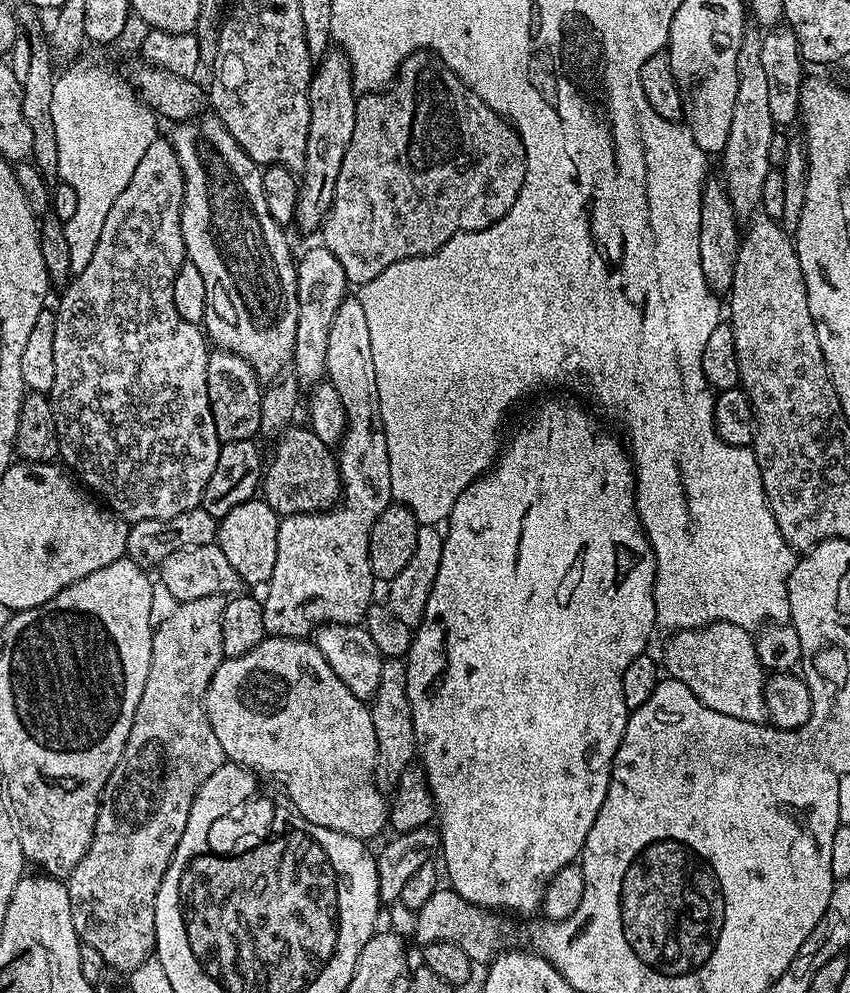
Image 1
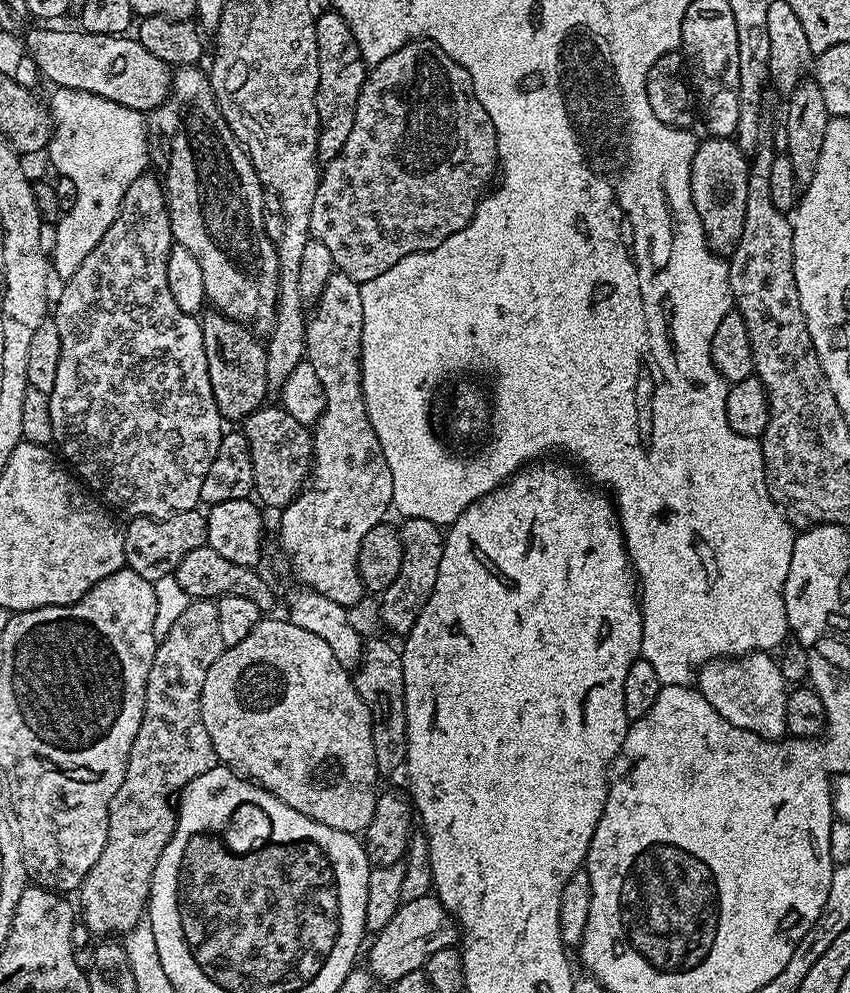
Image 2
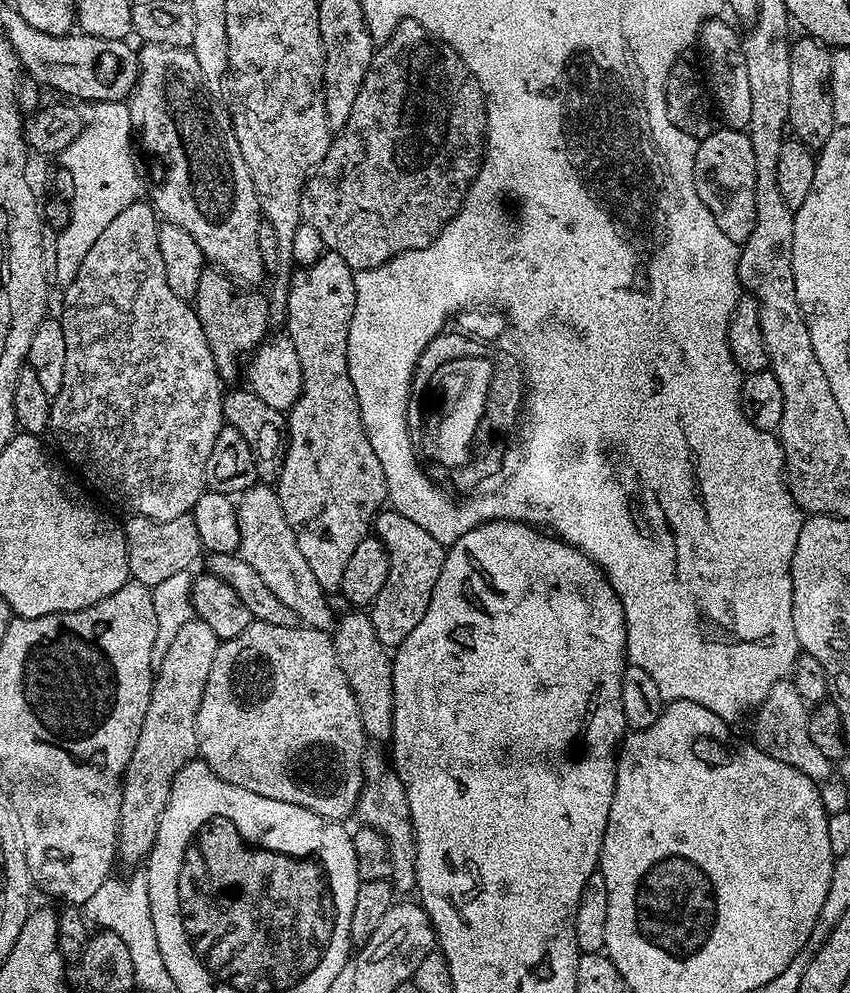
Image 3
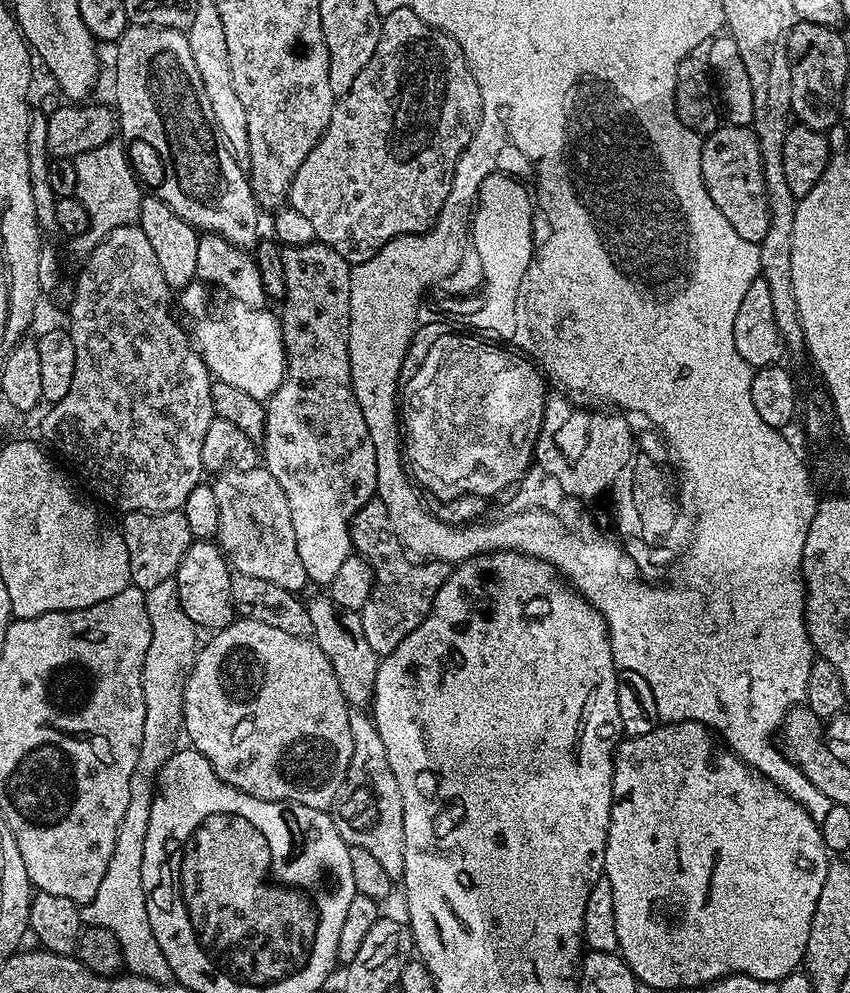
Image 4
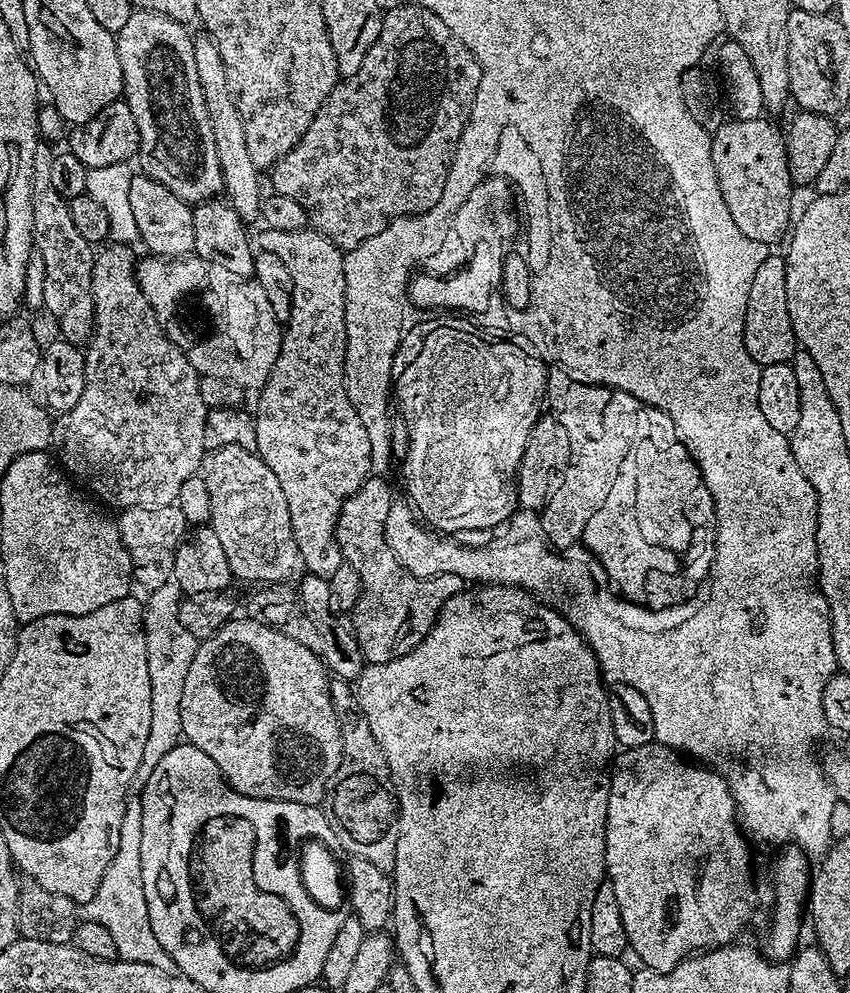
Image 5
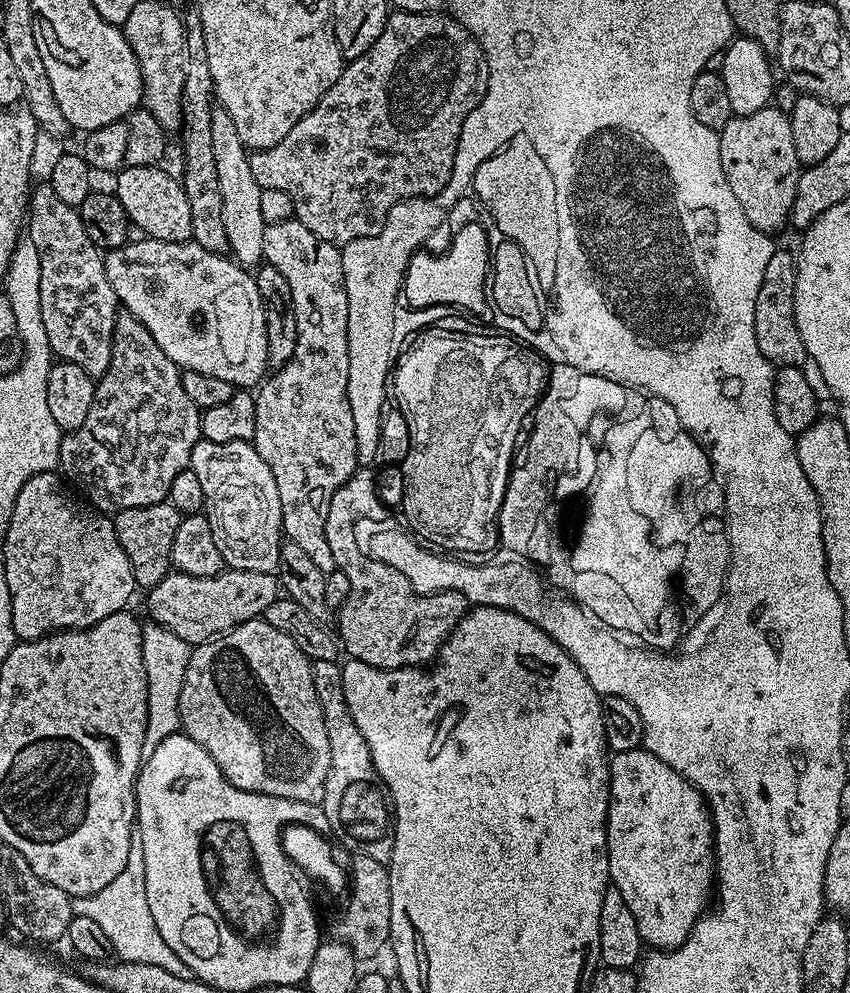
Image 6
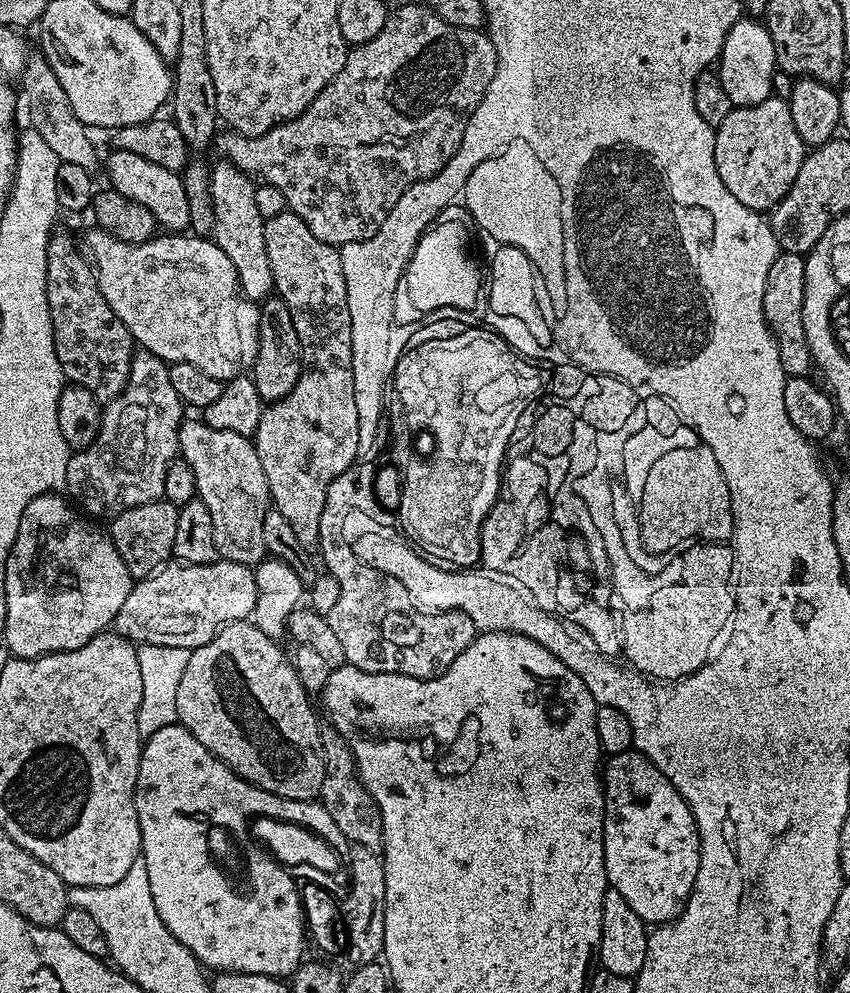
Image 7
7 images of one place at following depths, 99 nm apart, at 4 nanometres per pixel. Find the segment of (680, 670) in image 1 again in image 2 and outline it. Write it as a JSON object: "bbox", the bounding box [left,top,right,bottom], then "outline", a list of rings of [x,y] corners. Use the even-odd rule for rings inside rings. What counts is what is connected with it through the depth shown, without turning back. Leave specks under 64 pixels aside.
{"bbox":[698,652,789,740],"outline":[[[750,652],[743,658],[710,660],[699,669],[698,691],[726,718],[742,730],[750,730],[767,740],[785,739],[786,702],[789,689],[782,678],[779,663],[769,653]]]}

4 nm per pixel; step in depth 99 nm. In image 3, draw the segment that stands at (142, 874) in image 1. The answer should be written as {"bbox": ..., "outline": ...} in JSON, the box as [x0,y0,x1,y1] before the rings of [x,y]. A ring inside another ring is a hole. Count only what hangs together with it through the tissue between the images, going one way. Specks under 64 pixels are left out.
{"bbox":[116,618,221,864],"outline":[[[193,618],[183,623],[178,635],[170,641],[164,657],[155,665],[152,701],[150,706],[146,706],[142,731],[138,733],[134,754],[130,754],[128,769],[120,785],[122,802],[116,851],[121,861],[128,864],[147,861],[158,834],[162,810],[166,810],[170,798],[170,786],[178,770],[197,759],[200,751],[196,725],[198,706],[202,706],[206,678],[210,678],[210,666],[214,666],[214,654],[218,654],[221,643],[206,622]]]}

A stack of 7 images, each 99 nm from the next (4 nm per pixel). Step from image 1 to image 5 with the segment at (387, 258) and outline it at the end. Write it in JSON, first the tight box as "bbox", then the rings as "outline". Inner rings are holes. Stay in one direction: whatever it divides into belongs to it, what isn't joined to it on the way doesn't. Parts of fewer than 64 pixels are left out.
{"bbox":[270,2,480,250],"outline":[[[418,2],[400,4],[397,8],[392,9],[389,7],[385,11],[384,25],[374,46],[370,46],[366,58],[362,58],[362,66],[358,66],[358,74],[341,79],[337,83],[336,89],[328,95],[326,102],[318,110],[314,122],[310,122],[310,130],[306,130],[306,134],[302,134],[302,138],[294,146],[294,150],[290,150],[290,154],[286,154],[270,169],[271,191],[278,196],[294,198],[294,202],[298,202],[298,206],[302,206],[302,210],[306,210],[309,225],[321,232],[322,235],[330,237],[342,250],[357,248],[362,242],[366,242],[366,238],[374,238],[374,234],[381,232],[397,216],[417,216],[430,210],[430,206],[434,206],[442,198],[442,190],[446,186],[448,175],[452,169],[452,159],[456,153],[456,147],[462,138],[462,130],[472,113],[474,98],[478,94],[479,81],[480,67],[474,54],[470,54],[470,50],[466,50],[466,46],[462,46],[462,42],[456,37],[454,30],[450,30],[450,26],[446,26],[446,22],[442,22],[442,18],[438,18],[438,14],[426,10]]]}

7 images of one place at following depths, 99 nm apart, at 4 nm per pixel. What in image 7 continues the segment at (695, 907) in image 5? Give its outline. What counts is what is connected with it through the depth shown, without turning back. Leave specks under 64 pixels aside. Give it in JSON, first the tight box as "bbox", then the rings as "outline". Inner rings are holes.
{"bbox":[602,750,700,925],"outline":[[[629,750],[608,756],[602,768],[604,777],[604,861],[611,888],[626,898],[630,910],[644,920],[645,925],[670,924],[684,909],[694,890],[700,865],[700,835],[690,806],[674,790],[670,781],[644,755]]]}

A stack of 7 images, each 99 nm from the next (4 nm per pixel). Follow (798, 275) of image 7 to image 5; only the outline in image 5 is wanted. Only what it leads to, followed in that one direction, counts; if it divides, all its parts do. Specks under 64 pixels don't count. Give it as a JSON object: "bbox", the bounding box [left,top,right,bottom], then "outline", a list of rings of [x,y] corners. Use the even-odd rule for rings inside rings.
{"bbox":[744,254,798,366],"outline":[[[770,254],[758,271],[750,286],[750,298],[746,302],[744,319],[744,345],[746,354],[761,366],[766,364],[786,364],[798,351],[794,326],[790,322],[790,306],[786,306],[786,266],[785,257]]]}

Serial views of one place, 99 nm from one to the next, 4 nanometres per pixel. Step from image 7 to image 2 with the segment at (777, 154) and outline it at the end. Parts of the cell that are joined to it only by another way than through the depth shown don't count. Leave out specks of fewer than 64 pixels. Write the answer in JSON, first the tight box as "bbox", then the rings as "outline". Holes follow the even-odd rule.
{"bbox":[690,138,749,257],"outline":[[[704,138],[697,143],[696,153],[690,166],[690,194],[694,202],[694,210],[698,210],[702,230],[706,234],[708,249],[718,256],[731,257],[733,250],[738,246],[738,238],[742,238],[742,226],[746,226],[746,190],[749,171],[749,157],[740,149],[735,139]]]}

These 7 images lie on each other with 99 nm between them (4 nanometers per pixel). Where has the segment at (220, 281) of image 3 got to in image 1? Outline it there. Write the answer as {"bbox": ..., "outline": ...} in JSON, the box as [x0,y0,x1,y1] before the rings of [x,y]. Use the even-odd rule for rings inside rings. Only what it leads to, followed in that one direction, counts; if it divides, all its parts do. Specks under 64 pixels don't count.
{"bbox":[206,350,262,442],"outline":[[[212,350],[208,354],[206,366],[206,382],[210,410],[214,414],[214,430],[222,442],[238,442],[250,440],[261,431],[260,397],[262,384],[256,372],[238,354],[223,350]]]}

